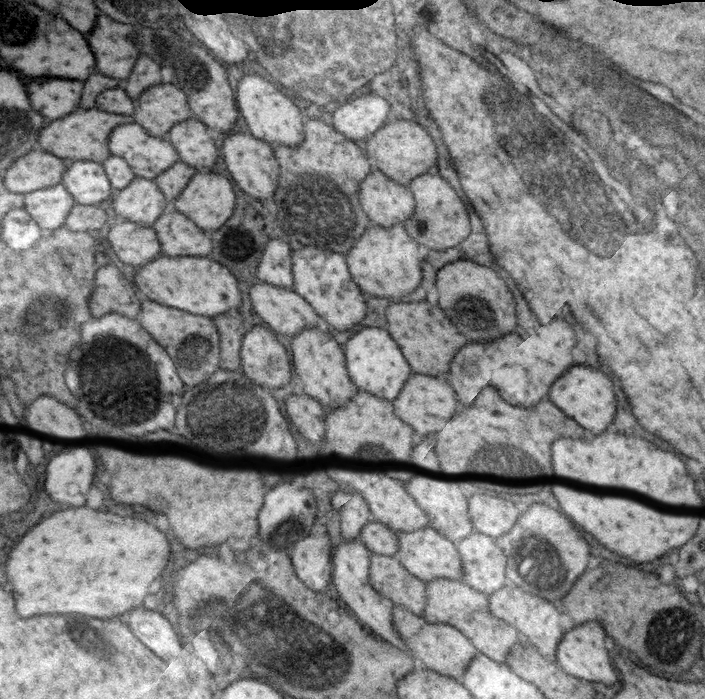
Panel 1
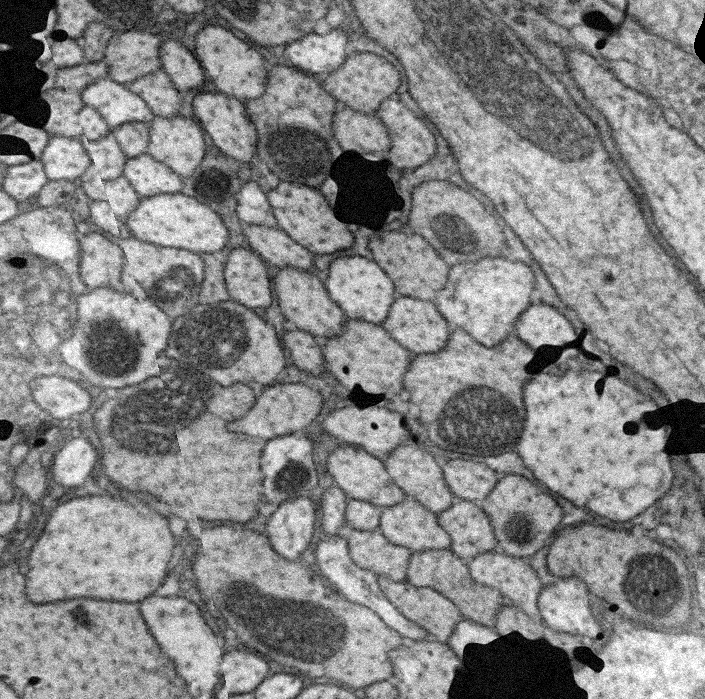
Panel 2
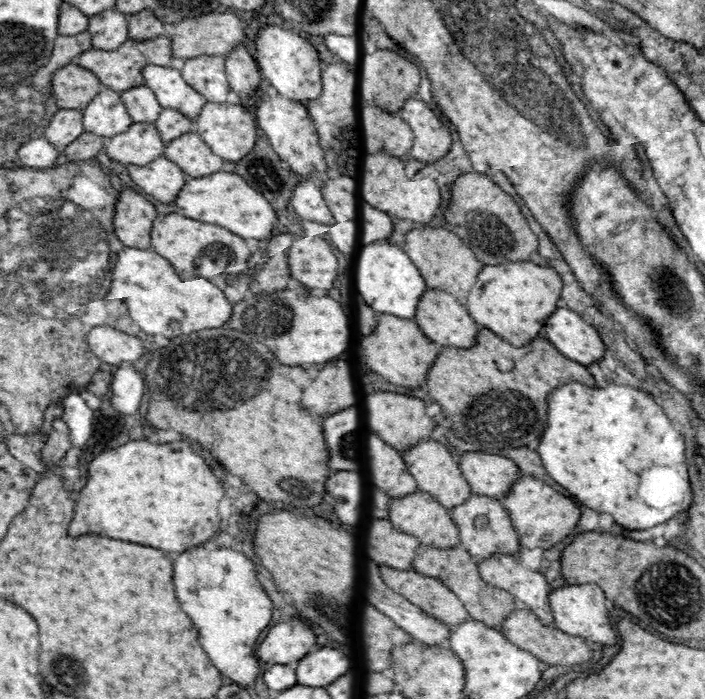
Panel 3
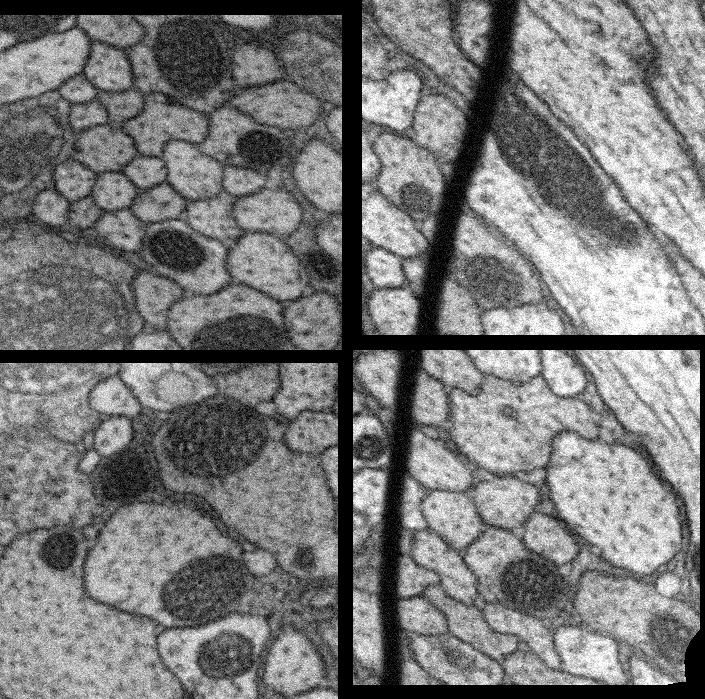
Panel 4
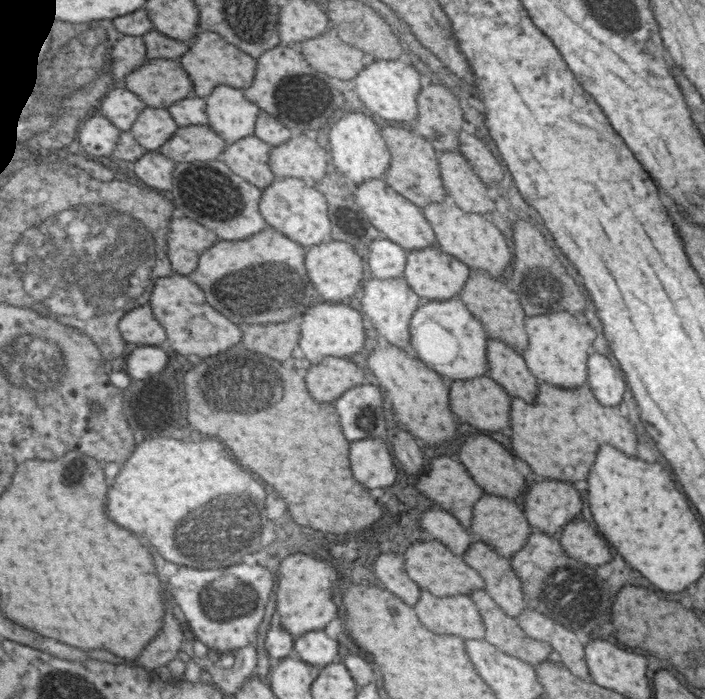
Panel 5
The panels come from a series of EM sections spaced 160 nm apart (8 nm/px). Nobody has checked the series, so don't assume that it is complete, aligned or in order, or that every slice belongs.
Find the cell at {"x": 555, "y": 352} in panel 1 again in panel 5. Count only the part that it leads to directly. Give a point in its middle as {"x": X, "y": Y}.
{"x": 556, "y": 352}

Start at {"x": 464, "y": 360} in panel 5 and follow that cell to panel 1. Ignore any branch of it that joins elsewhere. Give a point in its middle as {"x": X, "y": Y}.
{"x": 372, "y": 359}

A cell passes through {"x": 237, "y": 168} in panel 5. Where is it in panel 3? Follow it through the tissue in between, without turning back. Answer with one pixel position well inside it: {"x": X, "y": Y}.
{"x": 190, "y": 153}

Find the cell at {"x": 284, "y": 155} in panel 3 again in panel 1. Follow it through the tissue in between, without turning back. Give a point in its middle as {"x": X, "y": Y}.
{"x": 252, "y": 164}

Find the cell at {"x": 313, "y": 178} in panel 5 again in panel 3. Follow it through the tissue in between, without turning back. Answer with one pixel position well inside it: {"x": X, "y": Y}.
{"x": 229, "y": 130}

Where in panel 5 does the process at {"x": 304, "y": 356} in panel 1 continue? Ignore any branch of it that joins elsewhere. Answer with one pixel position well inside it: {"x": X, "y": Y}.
{"x": 420, "y": 397}

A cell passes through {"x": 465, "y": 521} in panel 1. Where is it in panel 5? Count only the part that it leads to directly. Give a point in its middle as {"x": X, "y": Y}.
{"x": 498, "y": 522}

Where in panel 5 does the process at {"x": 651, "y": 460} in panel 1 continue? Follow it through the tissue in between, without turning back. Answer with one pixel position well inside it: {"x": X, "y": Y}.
{"x": 637, "y": 509}

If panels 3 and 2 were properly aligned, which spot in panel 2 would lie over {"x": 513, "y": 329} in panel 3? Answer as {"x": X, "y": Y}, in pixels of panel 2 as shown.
{"x": 495, "y": 337}

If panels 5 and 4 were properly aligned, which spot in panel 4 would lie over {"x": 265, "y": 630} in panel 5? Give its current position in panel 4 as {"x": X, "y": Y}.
{"x": 269, "y": 686}

